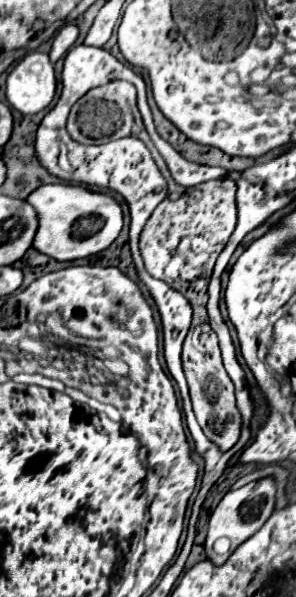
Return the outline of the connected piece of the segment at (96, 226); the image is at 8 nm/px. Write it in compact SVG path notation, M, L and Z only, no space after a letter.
M44 185L28 197L28 203L32 203L40 215L40 227L34 239L34 249L56 261L74 261L100 253L114 243L122 229L122 209L118 201L108 193L90 191L82 185Z

